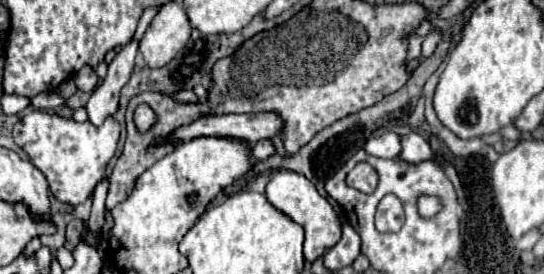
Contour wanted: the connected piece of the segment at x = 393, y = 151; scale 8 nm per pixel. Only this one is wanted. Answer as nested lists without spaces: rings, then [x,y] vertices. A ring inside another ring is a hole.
[[[393,132],[381,134],[377,138],[371,138],[365,146],[367,154],[377,156],[377,158],[397,158],[401,152],[401,138]]]

